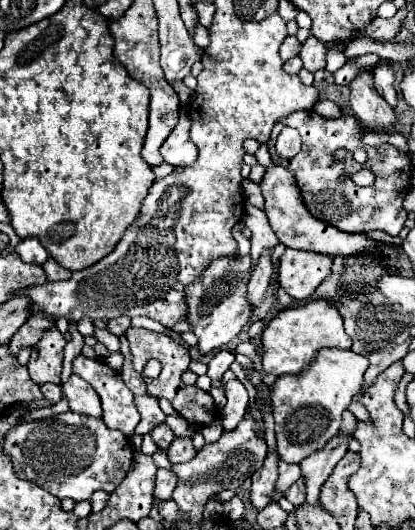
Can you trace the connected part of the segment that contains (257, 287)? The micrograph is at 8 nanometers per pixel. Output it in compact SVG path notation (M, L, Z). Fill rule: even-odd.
M264 250L260 256L260 262L248 282L248 292L246 298L252 306L260 306L266 298L266 290L270 286L270 278L272 278L272 264L270 264L270 250Z

